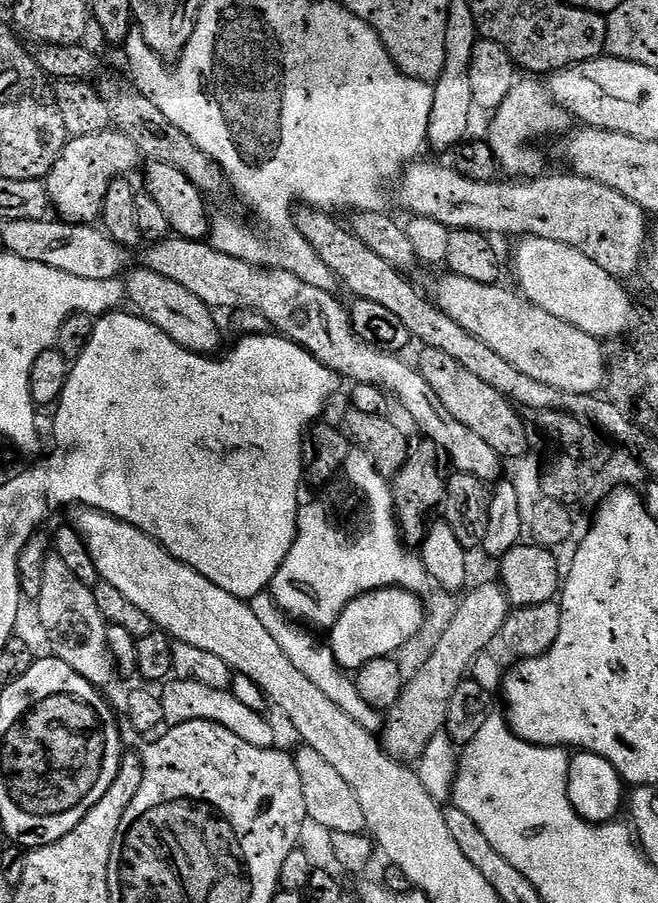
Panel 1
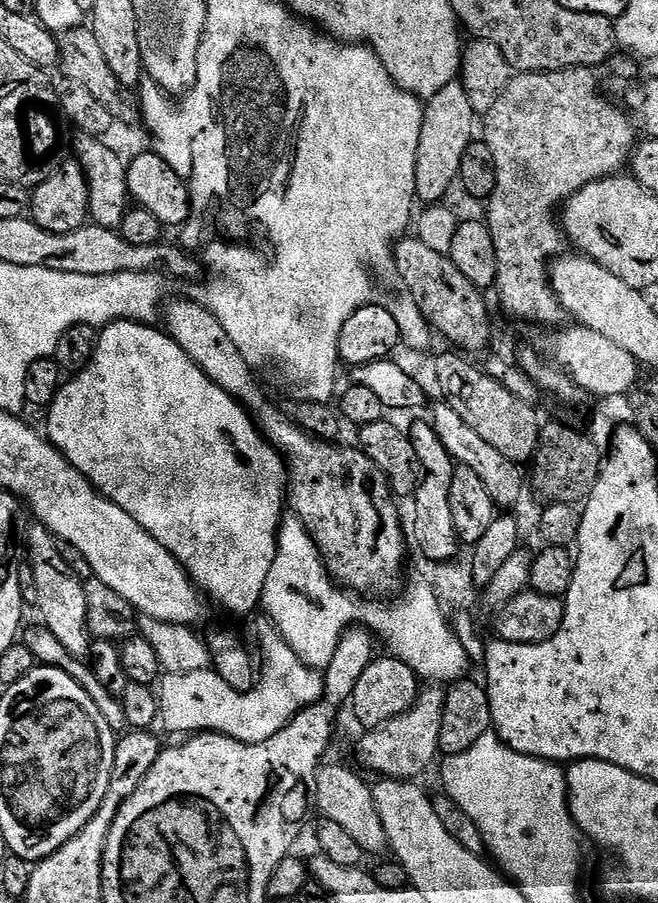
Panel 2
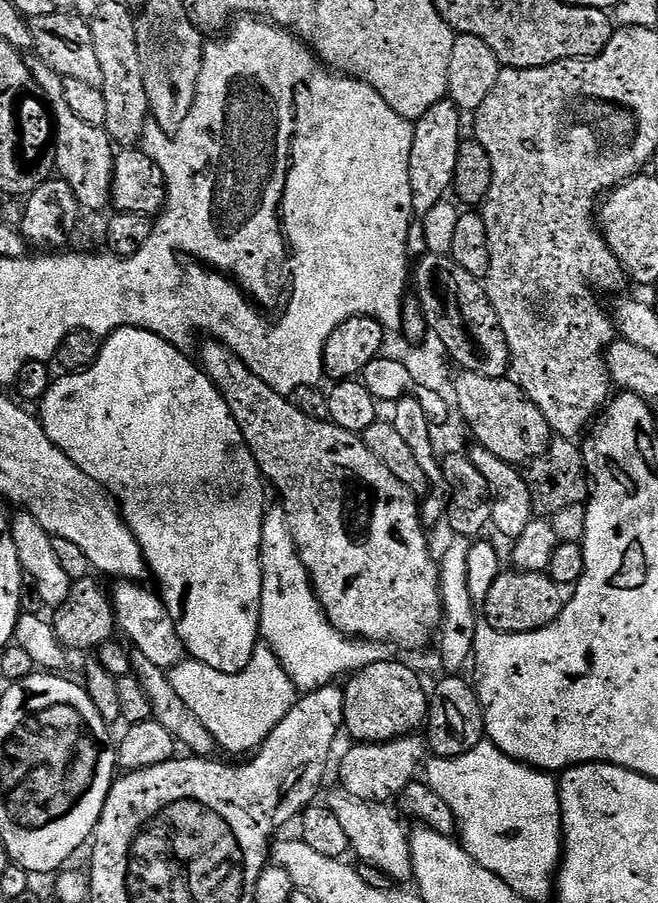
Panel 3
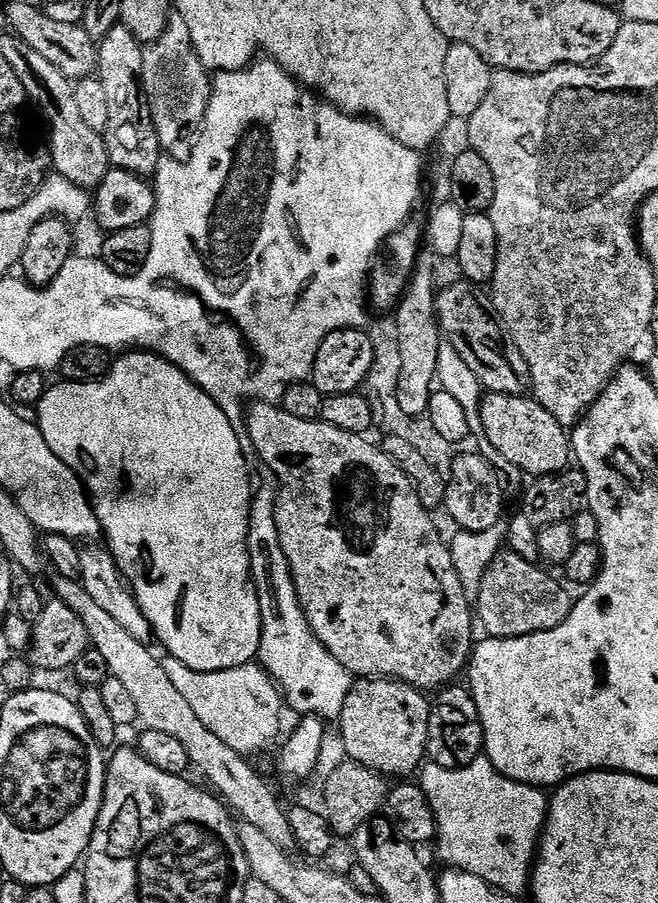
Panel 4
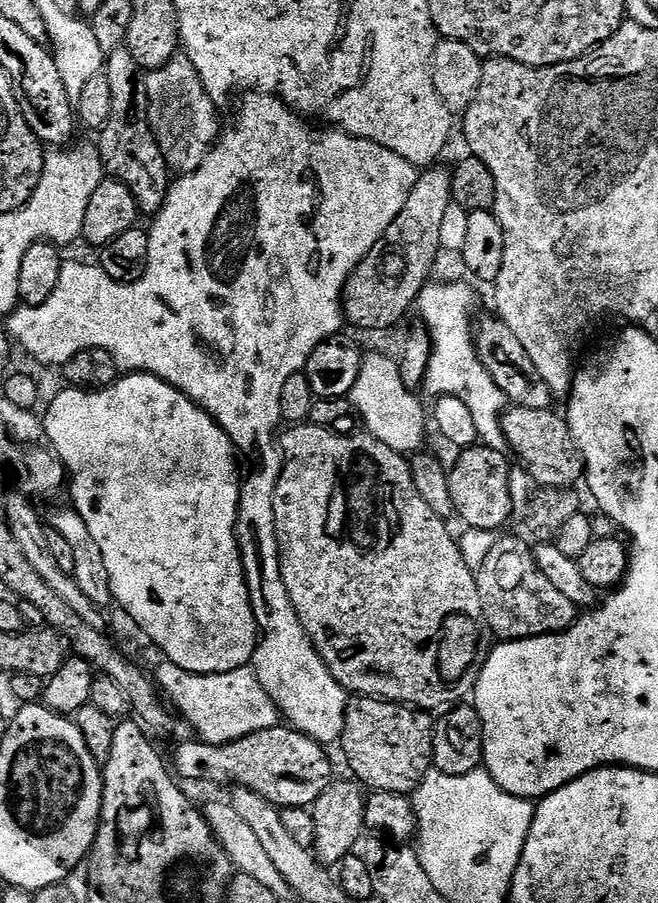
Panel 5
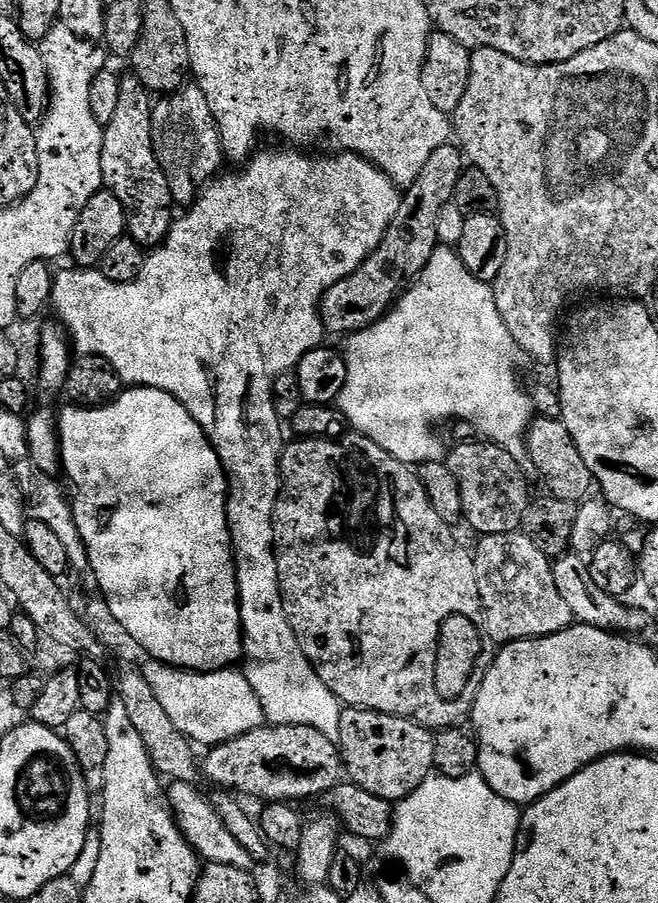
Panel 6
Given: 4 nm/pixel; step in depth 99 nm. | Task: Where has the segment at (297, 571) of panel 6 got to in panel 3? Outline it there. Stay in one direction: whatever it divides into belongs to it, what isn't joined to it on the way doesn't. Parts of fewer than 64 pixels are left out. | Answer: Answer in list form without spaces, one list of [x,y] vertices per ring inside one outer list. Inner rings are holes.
[[[211,338],[203,342],[204,345],[199,345],[198,363],[222,394],[226,406],[230,406],[230,414],[234,414],[234,422],[238,422],[238,430],[242,430],[242,438],[246,438],[265,481],[280,491],[279,503],[288,519],[290,534],[328,621],[339,632],[353,638],[385,646],[409,644],[416,648],[412,650],[428,646],[423,644],[430,643],[432,635],[433,640],[437,635],[444,608],[440,596],[440,565],[437,557],[432,557],[417,497],[366,450],[357,433],[342,430],[328,420],[308,417],[289,397],[266,386],[231,348]]]

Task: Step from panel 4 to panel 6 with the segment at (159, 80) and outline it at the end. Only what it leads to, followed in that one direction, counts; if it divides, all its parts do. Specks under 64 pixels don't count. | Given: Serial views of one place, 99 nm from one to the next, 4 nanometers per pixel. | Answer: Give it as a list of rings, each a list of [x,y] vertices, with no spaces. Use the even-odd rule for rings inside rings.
[[[199,86],[177,87],[175,92],[161,95],[153,103],[152,145],[166,174],[173,201],[191,201],[198,189],[221,171],[220,129],[216,127],[214,114],[210,114],[210,102],[206,102],[206,94],[202,94]]]

